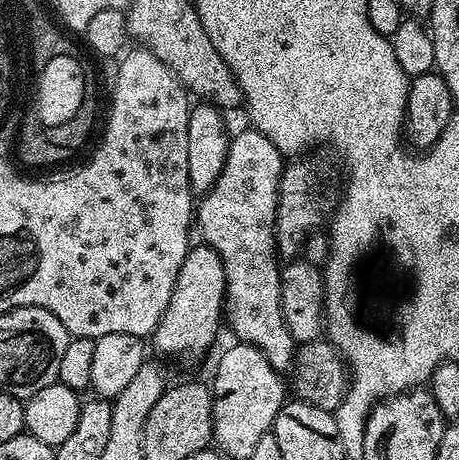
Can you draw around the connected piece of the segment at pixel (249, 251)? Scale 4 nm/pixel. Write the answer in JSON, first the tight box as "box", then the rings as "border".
{"box":[195,128,298,372],"border":[[[246,128],[234,133],[219,180],[200,199],[195,210],[195,226],[201,229],[200,241],[211,247],[225,265],[224,321],[233,329],[238,343],[259,348],[279,372],[292,367],[298,347],[291,332],[287,332],[287,320],[283,320],[279,300],[281,272],[278,263],[273,263],[282,169],[281,150],[263,132]]]}

